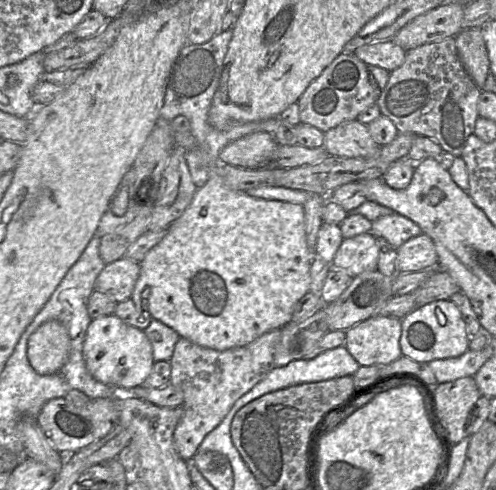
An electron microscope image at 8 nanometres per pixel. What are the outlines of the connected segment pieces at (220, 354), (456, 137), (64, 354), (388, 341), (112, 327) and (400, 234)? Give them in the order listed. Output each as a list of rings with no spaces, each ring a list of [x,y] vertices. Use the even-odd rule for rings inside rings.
[[[273,329],[247,345],[224,351],[179,338],[170,359],[168,383],[180,388],[184,395],[183,416],[173,433],[174,447],[183,460],[187,462],[193,458],[205,436],[222,422],[234,403],[275,367],[274,353],[281,332],[281,329]]]
[[[455,37],[420,45],[406,51],[403,64],[390,72],[376,104],[381,115],[389,118],[398,133],[429,137],[445,152],[461,157],[467,138],[474,132],[478,118],[480,88],[463,67]]]
[[[49,320],[30,335],[27,357],[38,374],[56,374],[67,362],[70,349],[67,328],[57,320]]]
[[[373,315],[346,331],[344,346],[361,366],[386,365],[402,356],[399,343],[401,332],[401,319]]]
[[[114,313],[92,319],[83,343],[83,357],[89,373],[98,381],[112,386],[118,391],[140,386],[151,373],[154,365],[152,345],[142,329],[132,326]]]
[[[395,212],[372,221],[370,232],[398,248],[410,238],[420,235],[422,230],[411,219]]]

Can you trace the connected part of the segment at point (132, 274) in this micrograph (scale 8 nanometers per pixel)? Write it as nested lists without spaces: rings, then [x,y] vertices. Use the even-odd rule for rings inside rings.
[[[123,256],[105,265],[96,279],[95,289],[121,302],[131,297],[139,274],[140,263]]]

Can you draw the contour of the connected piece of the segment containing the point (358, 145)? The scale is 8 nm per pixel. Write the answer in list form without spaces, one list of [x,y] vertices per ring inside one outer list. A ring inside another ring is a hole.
[[[347,120],[324,133],[323,147],[331,156],[371,157],[380,149],[366,124]]]

